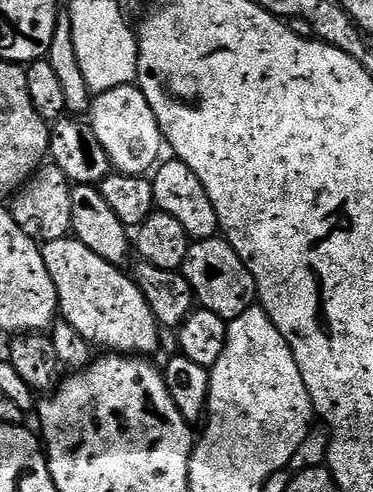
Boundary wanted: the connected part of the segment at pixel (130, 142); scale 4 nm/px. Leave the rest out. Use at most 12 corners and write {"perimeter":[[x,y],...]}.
{"perimeter":[[135,84],[95,94],[90,124],[115,172],[144,175],[164,135]]}

